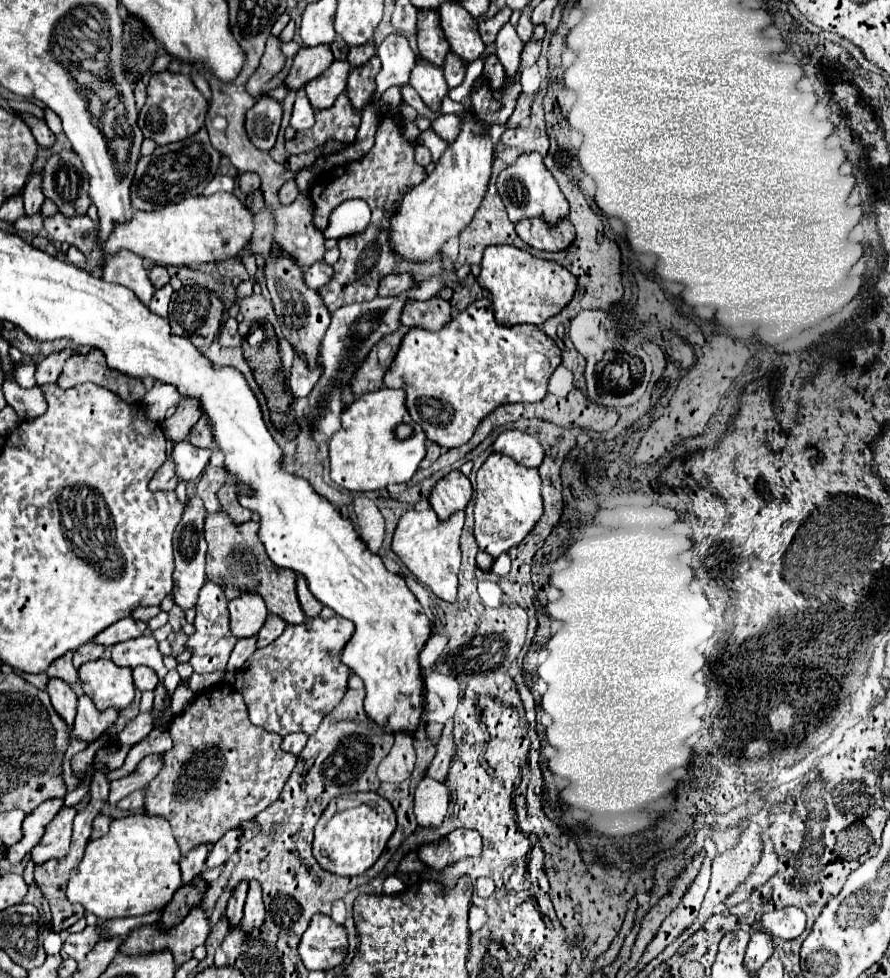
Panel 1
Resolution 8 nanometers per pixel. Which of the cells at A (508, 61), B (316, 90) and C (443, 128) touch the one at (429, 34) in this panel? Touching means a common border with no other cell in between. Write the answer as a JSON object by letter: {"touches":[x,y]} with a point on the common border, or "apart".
{"A":"apart","B":"apart","C":"apart"}

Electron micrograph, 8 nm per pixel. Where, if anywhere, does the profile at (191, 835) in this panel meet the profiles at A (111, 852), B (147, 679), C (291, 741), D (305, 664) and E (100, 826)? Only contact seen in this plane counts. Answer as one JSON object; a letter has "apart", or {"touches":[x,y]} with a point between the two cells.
{"A":{"touches":[170,828]},"B":"apart","C":{"touches":[285,750]},"D":{"touches":[250,719]},"E":"apart"}

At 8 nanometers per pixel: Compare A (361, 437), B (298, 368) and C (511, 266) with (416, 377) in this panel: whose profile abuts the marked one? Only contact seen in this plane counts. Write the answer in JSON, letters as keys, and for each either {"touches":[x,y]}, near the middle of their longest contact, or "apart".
{"A":{"touches":[408,410]},"B":"apart","C":{"touches":[508,325]}}

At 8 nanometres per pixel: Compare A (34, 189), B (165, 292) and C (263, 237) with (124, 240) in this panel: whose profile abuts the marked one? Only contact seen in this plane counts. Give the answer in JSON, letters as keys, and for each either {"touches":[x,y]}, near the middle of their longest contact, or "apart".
{"A":"apart","B":"apart","C":{"touches":[254,228]}}

